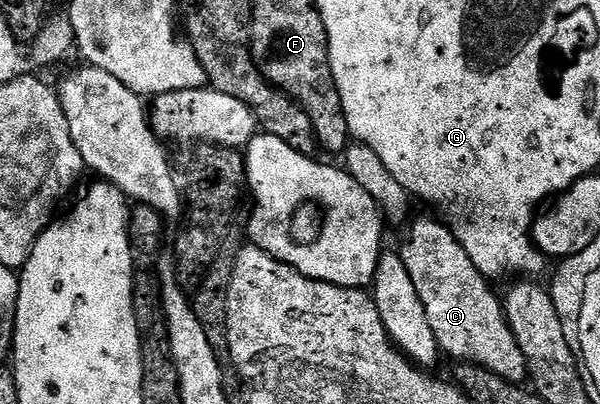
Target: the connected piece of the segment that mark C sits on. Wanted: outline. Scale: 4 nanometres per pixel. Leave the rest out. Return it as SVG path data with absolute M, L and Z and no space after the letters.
M419 218L406 227L407 239L397 253L413 280L413 288L417 288L421 304L425 304L425 316L433 336L437 336L440 351L446 357L448 354L459 358L455 360L485 368L507 382L522 383L527 378L527 361L503 315L500 297L491 291L492 283L469 260L469 252L461 248L451 229L431 218Z

